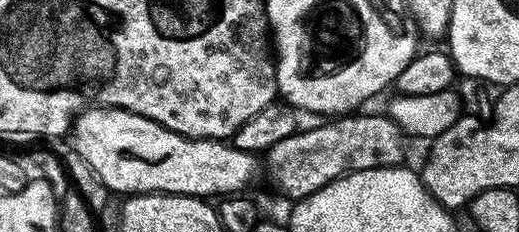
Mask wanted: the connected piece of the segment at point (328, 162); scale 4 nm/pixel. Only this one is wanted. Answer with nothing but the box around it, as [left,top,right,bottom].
[266,115,403,202]

